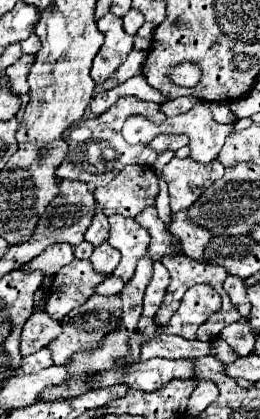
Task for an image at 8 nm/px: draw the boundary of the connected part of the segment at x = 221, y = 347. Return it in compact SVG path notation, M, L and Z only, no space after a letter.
M219 337L219 339L215 339L215 341L211 341L211 343L215 343L213 345L213 357L217 357L221 363L225 363L225 365L229 365L229 363L233 363L235 359L237 359L237 355L233 353L233 349Z

